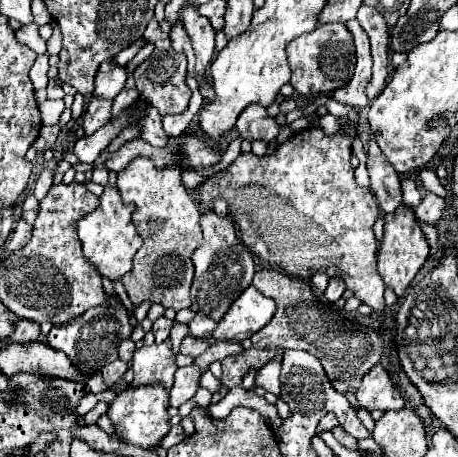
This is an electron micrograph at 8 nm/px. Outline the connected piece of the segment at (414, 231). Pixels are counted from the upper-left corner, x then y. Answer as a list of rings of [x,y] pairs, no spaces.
[[[401,205],[393,213],[387,213],[383,219],[385,219],[385,235],[381,251],[377,253],[377,267],[385,285],[391,287],[397,297],[401,297],[409,287],[409,283],[413,281],[413,277],[417,275],[417,271],[421,269],[421,265],[427,261],[429,245],[423,231],[419,229],[415,211],[411,207]]]

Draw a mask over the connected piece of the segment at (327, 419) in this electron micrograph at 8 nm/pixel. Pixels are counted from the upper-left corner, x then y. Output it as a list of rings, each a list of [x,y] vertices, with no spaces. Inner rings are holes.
[[[327,413],[327,415],[325,415],[321,421],[319,421],[319,425],[317,425],[317,435],[325,433],[325,431],[333,431],[337,425],[339,425],[337,417],[335,417],[333,413]]]

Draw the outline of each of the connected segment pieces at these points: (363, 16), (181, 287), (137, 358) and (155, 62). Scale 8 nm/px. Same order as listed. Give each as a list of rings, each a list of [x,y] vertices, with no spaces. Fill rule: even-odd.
[[[361,5],[359,13],[357,13],[357,21],[363,25],[363,29],[367,31],[369,39],[371,39],[371,53],[373,53],[373,79],[367,85],[367,97],[375,99],[387,81],[389,75],[389,27],[385,23],[385,17],[369,7],[369,5]]]
[[[139,157],[117,173],[117,189],[123,203],[133,203],[137,207],[133,211],[133,223],[143,239],[143,247],[133,261],[133,271],[123,277],[123,287],[131,303],[139,305],[149,299],[151,303],[161,303],[177,311],[189,309],[189,287],[193,281],[191,253],[201,245],[201,227],[199,205],[181,183],[181,167],[165,165],[157,169],[149,157]]]
[[[167,339],[163,343],[153,343],[137,349],[133,355],[131,369],[135,369],[133,385],[163,383],[167,389],[171,389],[173,375],[177,371],[171,341]]]
[[[155,49],[153,55],[147,61],[143,61],[133,73],[141,97],[147,97],[151,105],[159,109],[161,115],[179,115],[187,109],[191,89],[185,85],[185,75],[187,75],[187,59],[183,57],[183,53],[175,53],[175,49],[167,51]]]

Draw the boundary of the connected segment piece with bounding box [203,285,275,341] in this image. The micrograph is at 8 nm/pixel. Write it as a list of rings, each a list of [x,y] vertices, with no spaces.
[[[253,285],[245,289],[217,321],[217,327],[203,335],[203,339],[215,341],[243,341],[263,329],[275,313],[273,299],[259,293]]]

